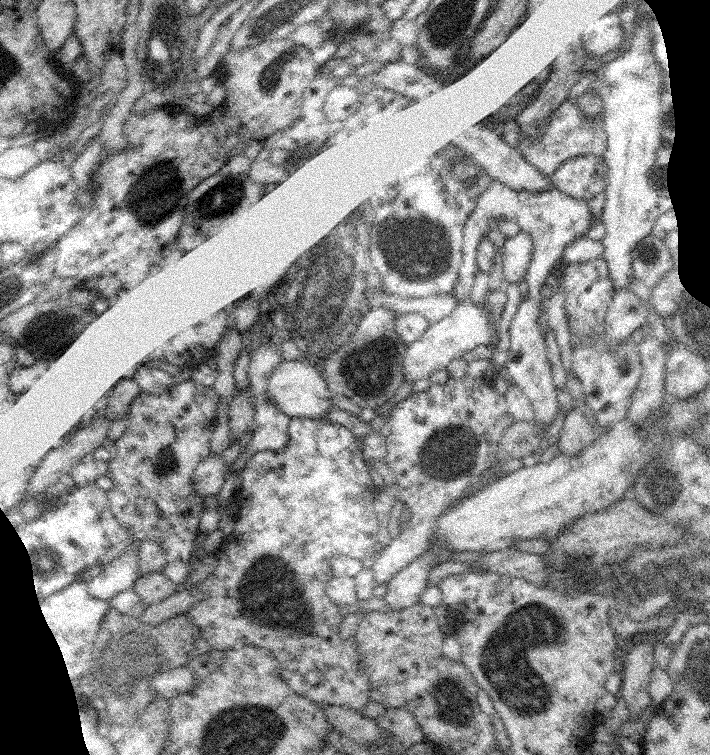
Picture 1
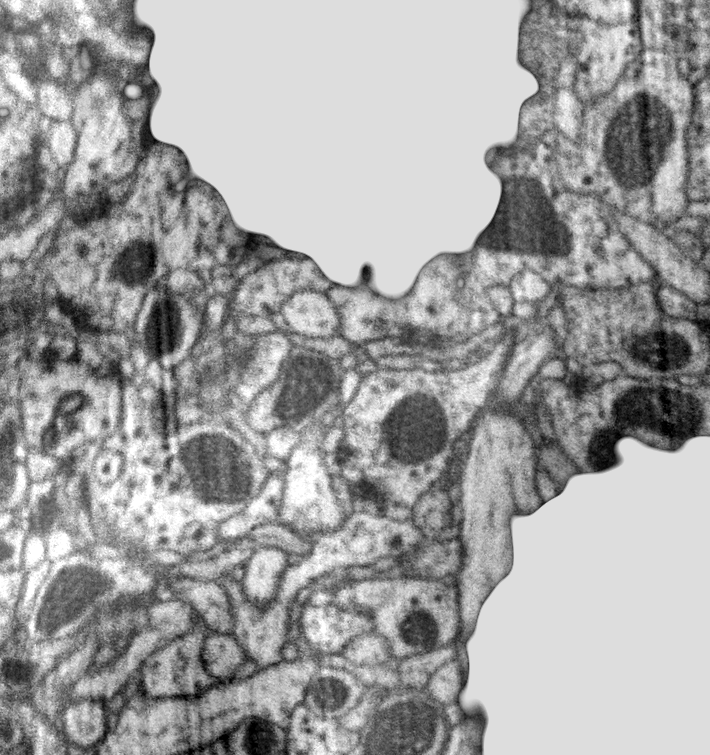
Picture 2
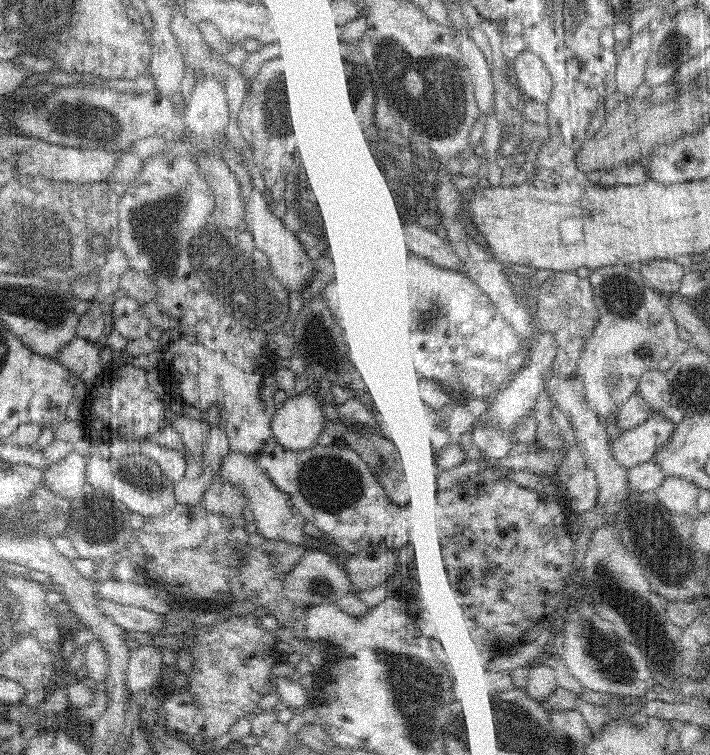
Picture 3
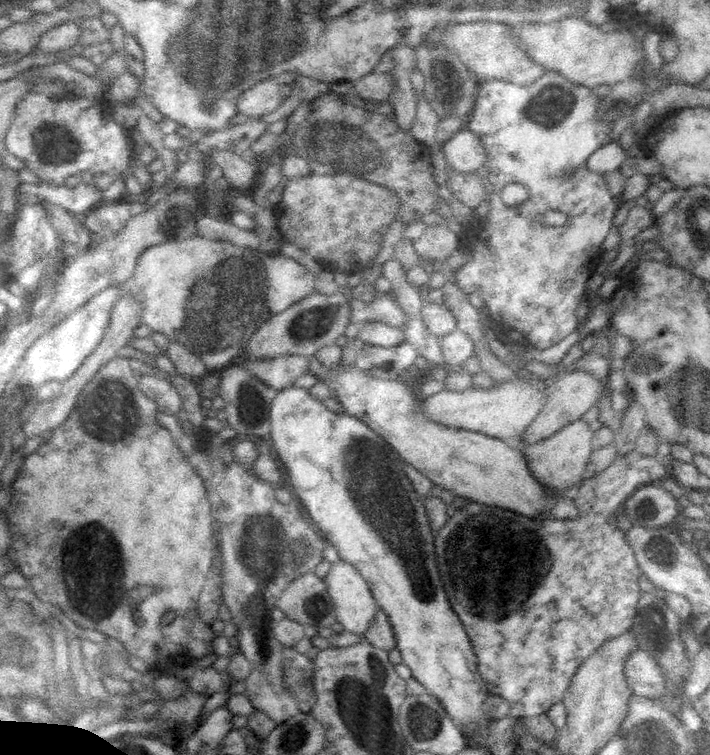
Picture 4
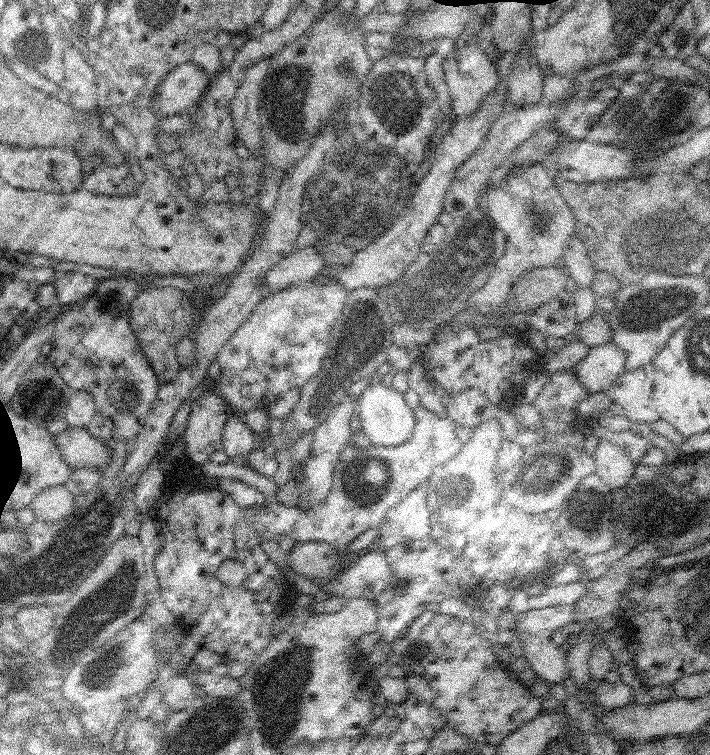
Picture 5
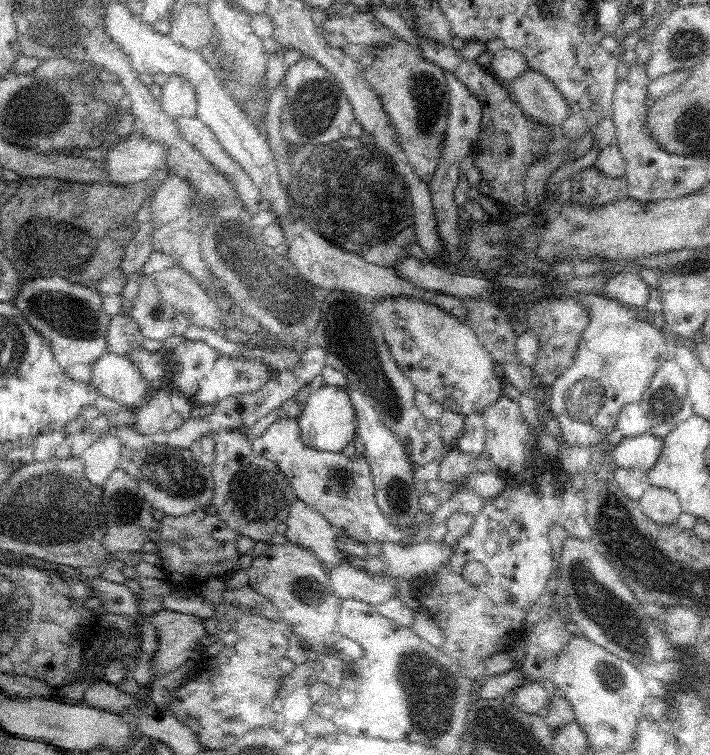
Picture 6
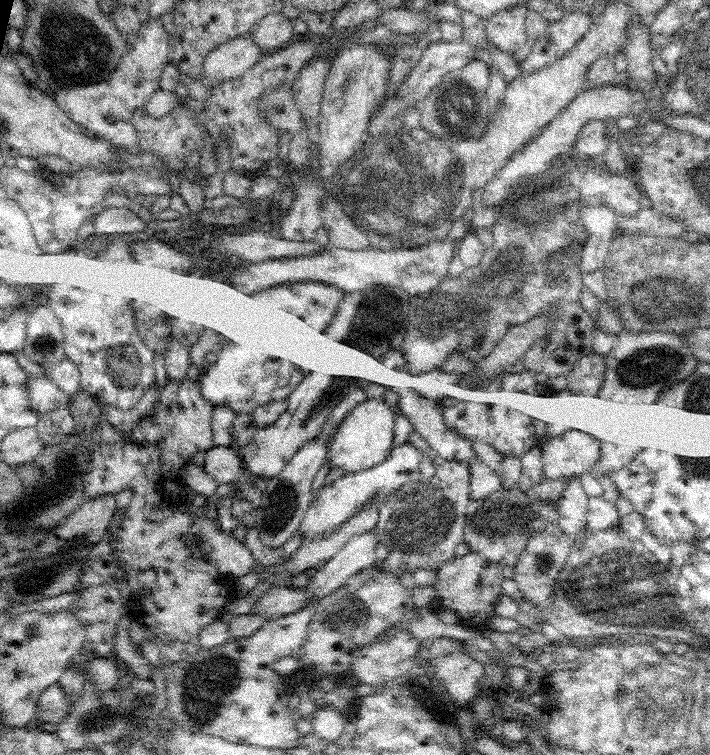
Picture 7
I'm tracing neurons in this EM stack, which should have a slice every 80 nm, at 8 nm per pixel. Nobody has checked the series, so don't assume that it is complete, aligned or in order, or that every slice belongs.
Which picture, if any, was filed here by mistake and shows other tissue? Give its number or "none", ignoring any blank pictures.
4

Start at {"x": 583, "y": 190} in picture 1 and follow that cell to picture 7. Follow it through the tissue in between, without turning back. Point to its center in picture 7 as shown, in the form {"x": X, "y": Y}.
{"x": 19, "y": 447}

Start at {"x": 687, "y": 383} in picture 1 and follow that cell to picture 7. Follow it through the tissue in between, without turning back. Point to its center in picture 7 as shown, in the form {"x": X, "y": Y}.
{"x": 114, "y": 220}

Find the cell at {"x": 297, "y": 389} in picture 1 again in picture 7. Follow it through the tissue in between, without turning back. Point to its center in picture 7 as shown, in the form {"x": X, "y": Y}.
{"x": 363, "y": 440}

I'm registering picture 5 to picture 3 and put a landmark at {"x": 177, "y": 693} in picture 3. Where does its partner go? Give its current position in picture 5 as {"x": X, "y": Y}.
{"x": 515, "y": 688}

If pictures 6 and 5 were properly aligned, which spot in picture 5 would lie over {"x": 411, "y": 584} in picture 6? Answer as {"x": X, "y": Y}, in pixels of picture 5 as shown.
{"x": 298, "y": 584}

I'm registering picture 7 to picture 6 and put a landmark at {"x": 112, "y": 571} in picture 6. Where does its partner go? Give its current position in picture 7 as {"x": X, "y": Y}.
{"x": 544, "y": 630}

